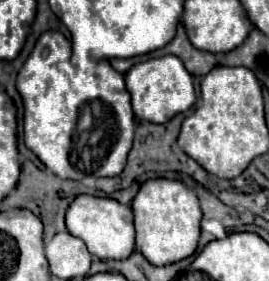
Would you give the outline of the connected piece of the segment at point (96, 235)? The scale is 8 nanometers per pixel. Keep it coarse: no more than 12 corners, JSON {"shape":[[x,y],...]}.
{"shape":[[79,195],[67,231],[101,261],[135,251],[133,213],[115,199]]}

